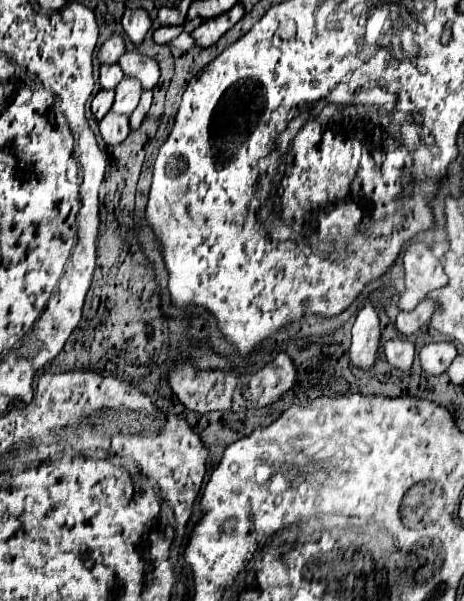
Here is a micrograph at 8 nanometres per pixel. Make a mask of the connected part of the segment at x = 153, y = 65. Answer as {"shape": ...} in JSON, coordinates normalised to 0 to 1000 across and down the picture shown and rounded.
{"shape":[[[297,83],[284,87],[267,87],[254,100],[254,106],[263,110],[263,120],[280,130],[302,133],[306,150],[328,150],[341,140],[345,130],[345,113],[341,103],[302,90]]]}

